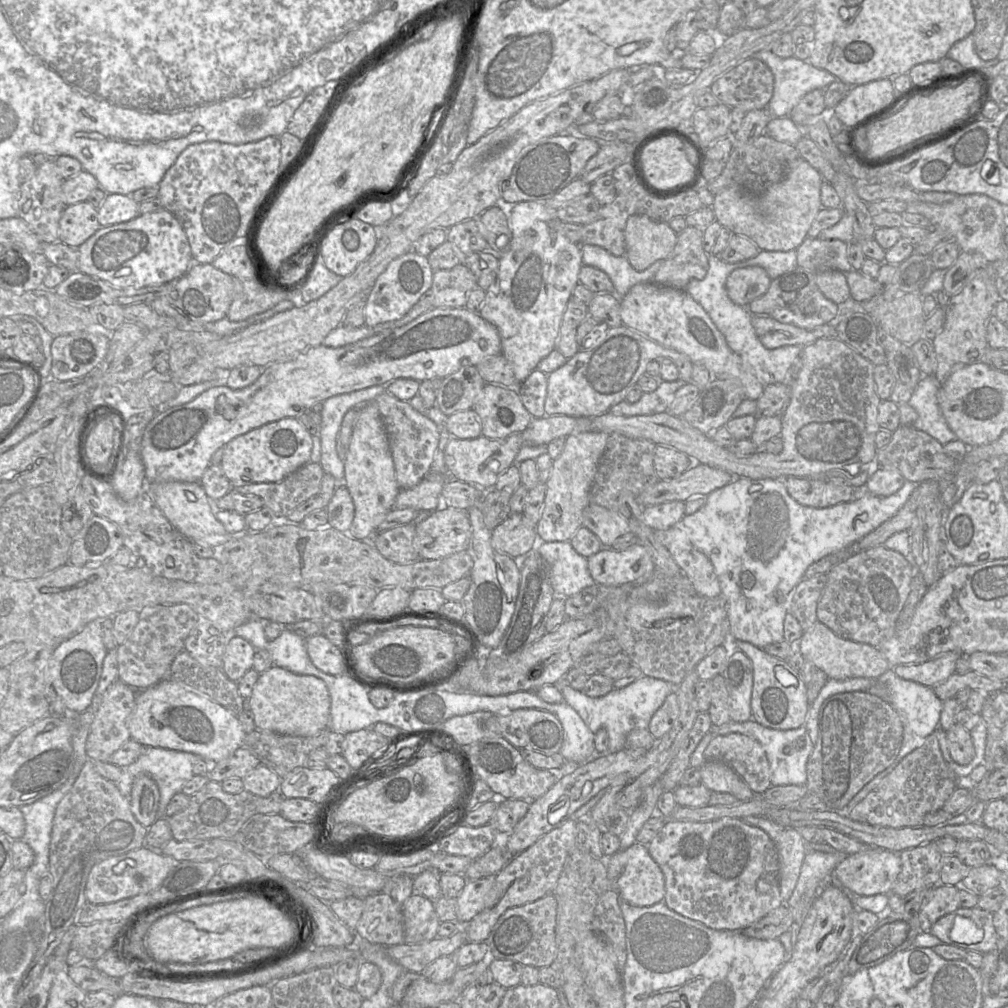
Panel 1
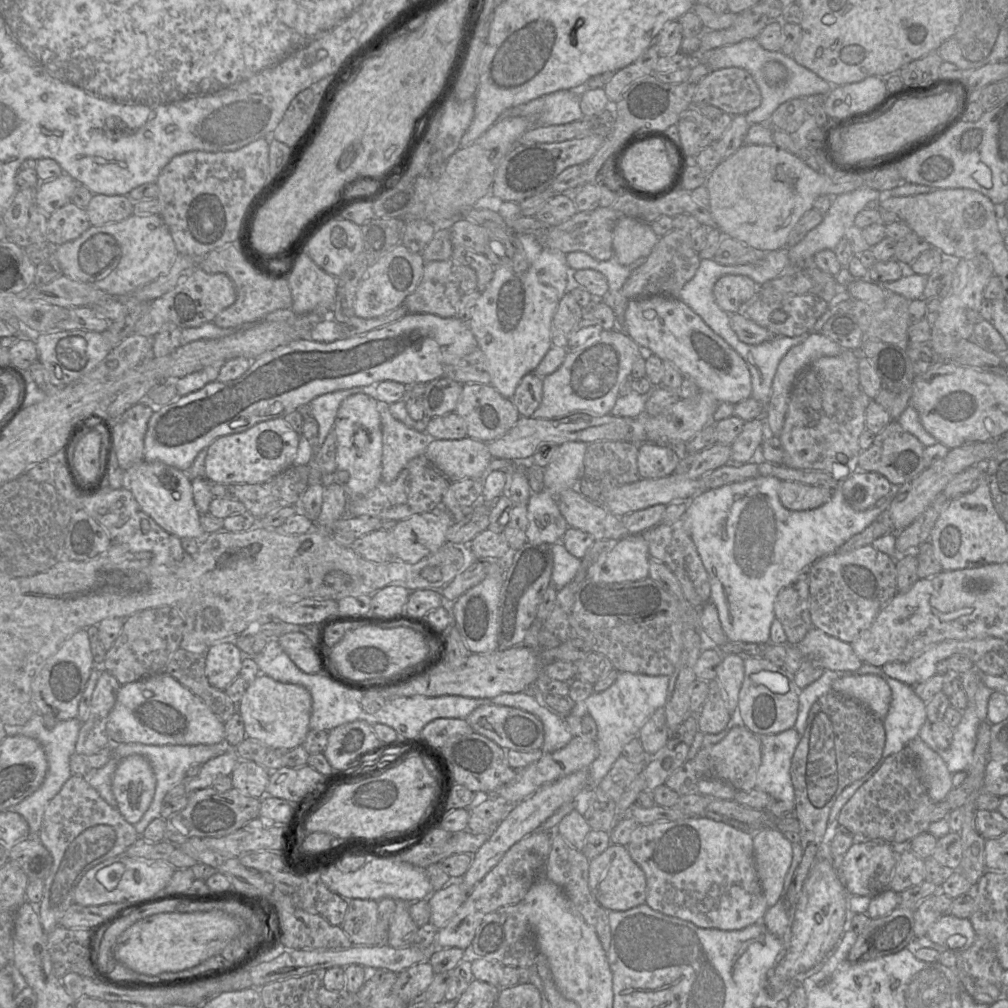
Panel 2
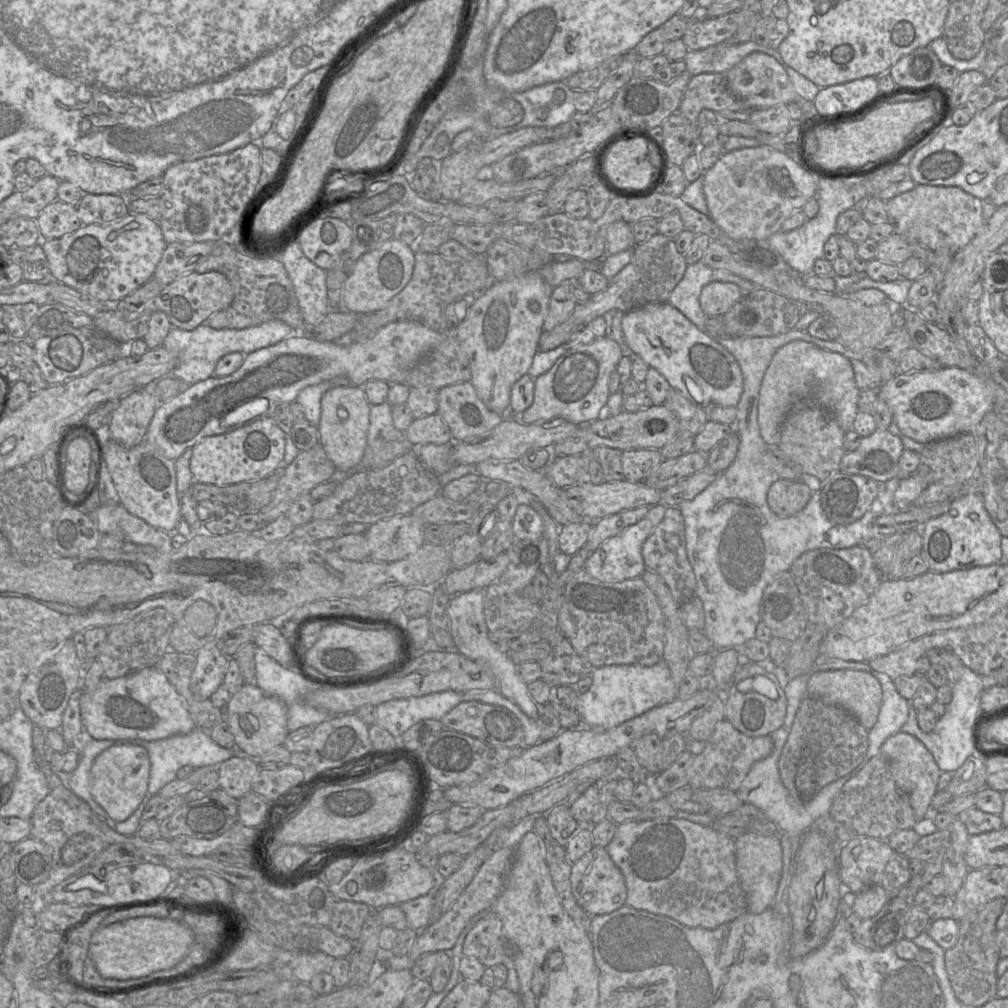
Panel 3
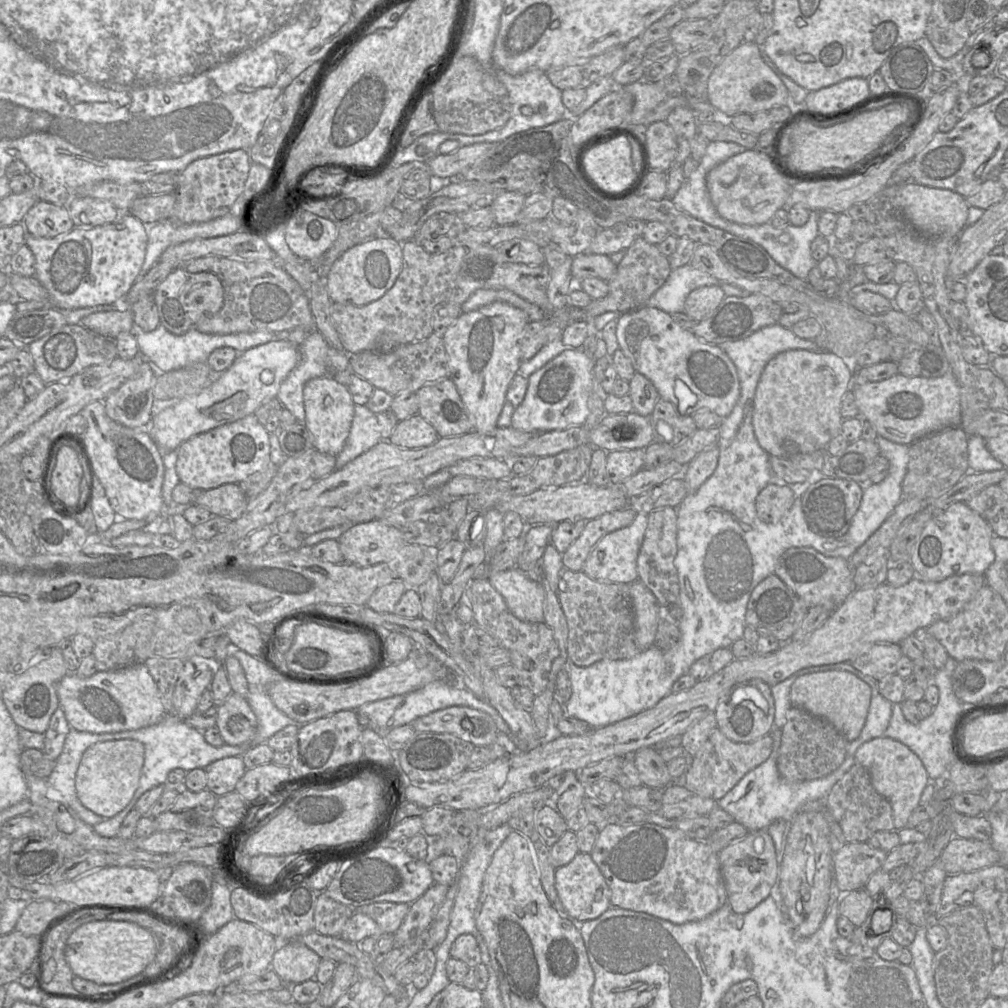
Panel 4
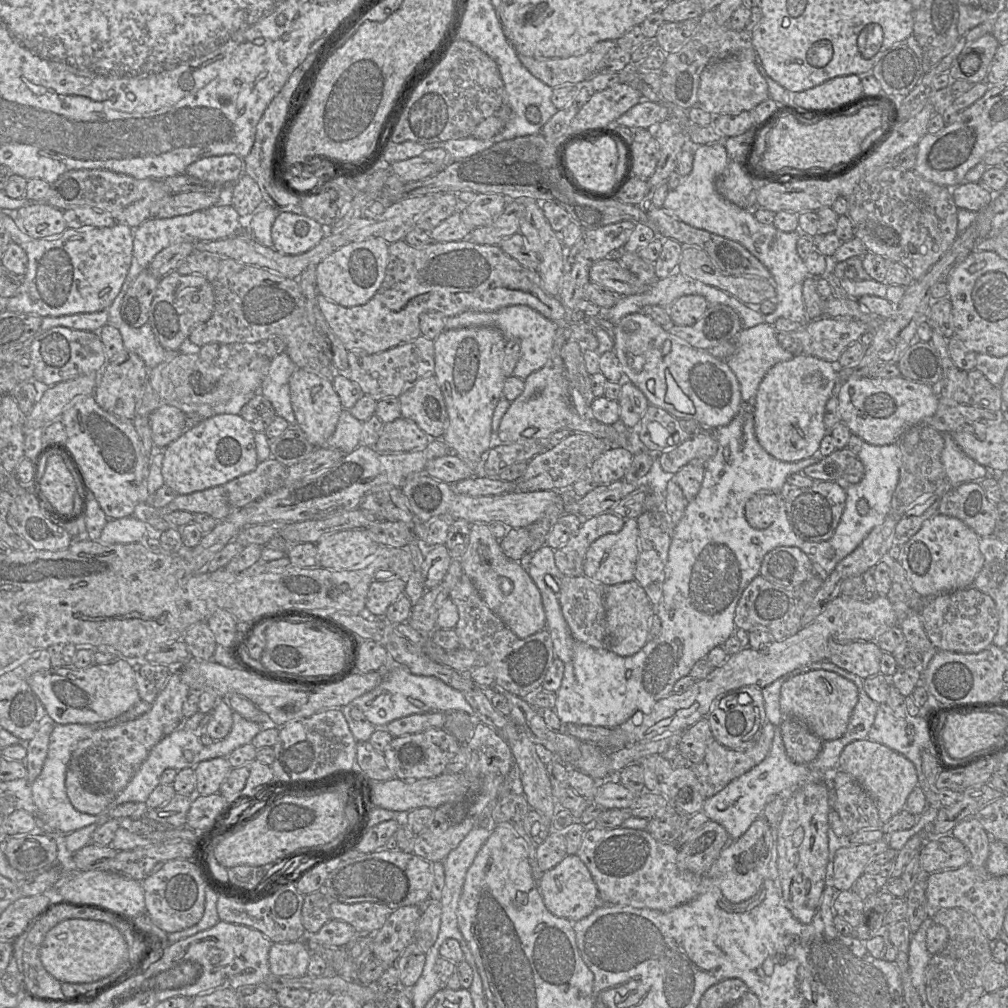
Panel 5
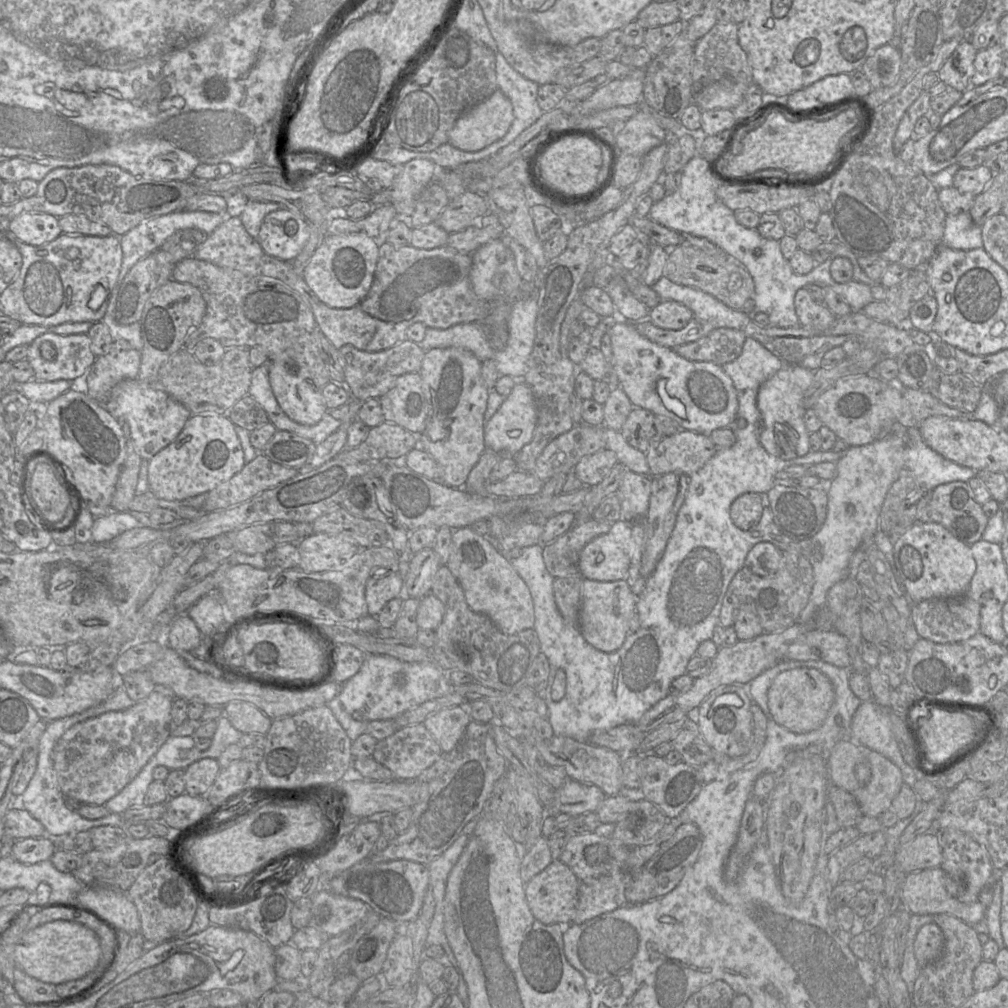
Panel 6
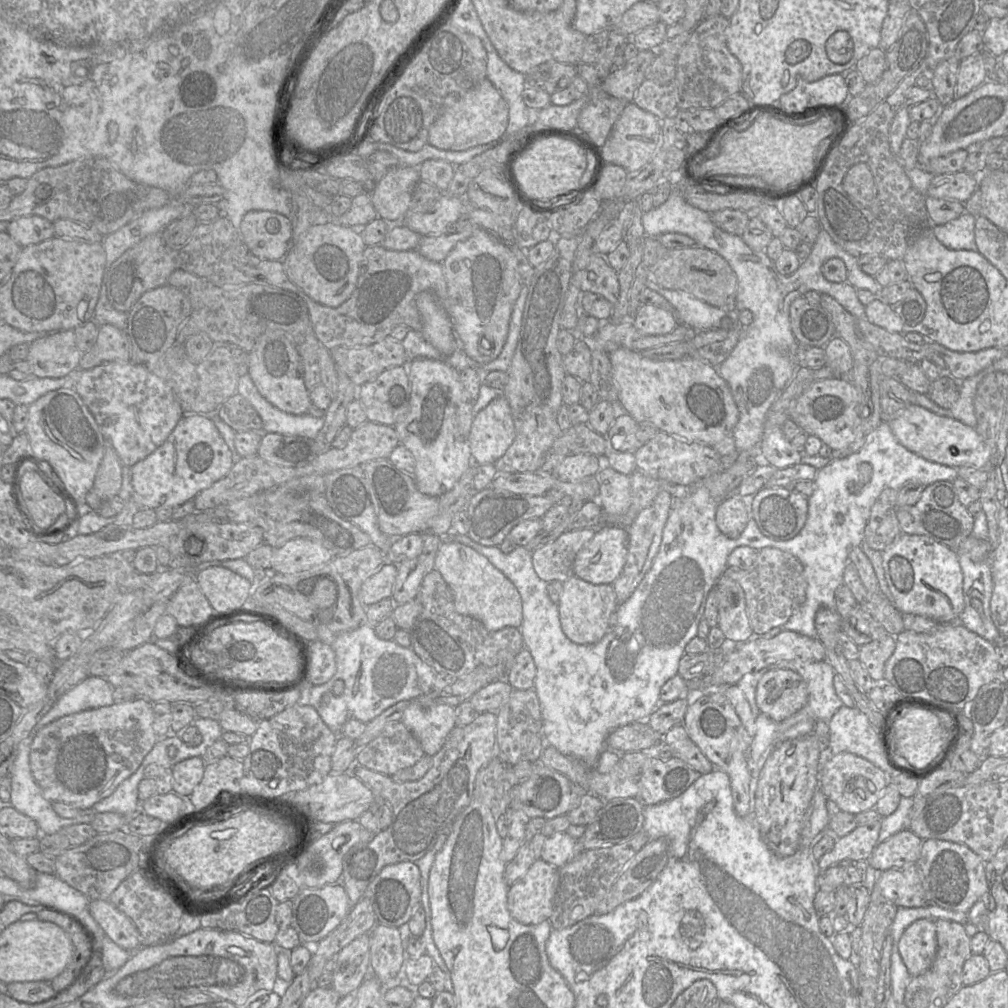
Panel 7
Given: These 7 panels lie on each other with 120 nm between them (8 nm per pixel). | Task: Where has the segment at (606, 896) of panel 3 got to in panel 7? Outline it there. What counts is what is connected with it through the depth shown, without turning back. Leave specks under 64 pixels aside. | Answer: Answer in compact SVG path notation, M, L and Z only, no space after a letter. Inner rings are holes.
M538 859L524 877L509 886L507 908L510 915L525 925L548 921L559 882L558 868Z

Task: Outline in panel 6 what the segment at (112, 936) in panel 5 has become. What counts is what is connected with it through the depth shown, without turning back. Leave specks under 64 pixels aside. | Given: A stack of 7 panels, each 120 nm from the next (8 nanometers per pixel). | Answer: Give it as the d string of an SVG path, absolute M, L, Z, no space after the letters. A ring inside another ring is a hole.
M55 920L55 921L47 922L40 926L39 926L39 921L37 921L35 923L35 925L36 925L35 928L27 931L26 933L24 933L22 935L22 937L19 940L19 943L17 944L17 946L15 948L15 952L14 952L14 959L15 959L16 966L19 967L21 970L23 970L29 976L31 976L37 980L40 980L42 982L57 985L57 984L60 984L63 982L83 978L87 974L92 972L98 966L100 956L101 956L101 944L100 944L98 935L91 929L87 928L86 926L84 926L80 923L73 922L73 921L66 921L66 920Z

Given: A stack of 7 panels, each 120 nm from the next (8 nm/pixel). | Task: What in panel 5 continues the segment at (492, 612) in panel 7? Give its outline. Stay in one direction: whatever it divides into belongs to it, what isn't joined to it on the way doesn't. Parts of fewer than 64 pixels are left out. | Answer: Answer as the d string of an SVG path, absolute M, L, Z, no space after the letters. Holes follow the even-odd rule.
M487 523L471 524L470 540L460 558L465 575L475 584L488 608L519 638L525 638L546 627L546 616L539 589L528 572L517 561L507 558Z

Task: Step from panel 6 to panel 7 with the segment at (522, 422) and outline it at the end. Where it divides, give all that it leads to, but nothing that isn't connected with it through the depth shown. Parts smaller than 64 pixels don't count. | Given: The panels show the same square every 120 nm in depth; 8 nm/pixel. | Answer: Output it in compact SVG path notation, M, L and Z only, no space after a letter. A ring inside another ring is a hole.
M499 395L473 418L468 437L472 464L493 464L505 454L515 435L509 403Z

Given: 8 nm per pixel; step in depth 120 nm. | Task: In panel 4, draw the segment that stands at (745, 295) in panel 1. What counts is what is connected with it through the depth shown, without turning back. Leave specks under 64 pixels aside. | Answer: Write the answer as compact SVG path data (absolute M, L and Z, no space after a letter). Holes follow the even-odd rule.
M721 286L698 287L687 296L684 313L695 321L701 321L708 317L725 297Z

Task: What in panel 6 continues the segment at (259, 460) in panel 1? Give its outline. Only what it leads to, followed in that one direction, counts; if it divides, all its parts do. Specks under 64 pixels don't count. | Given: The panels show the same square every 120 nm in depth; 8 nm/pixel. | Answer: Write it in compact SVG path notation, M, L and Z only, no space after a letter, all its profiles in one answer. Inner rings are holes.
M223 414L191 415L176 439L149 460L149 490L158 499L182 501L208 493L229 480L245 465L244 452L234 428L232 421Z

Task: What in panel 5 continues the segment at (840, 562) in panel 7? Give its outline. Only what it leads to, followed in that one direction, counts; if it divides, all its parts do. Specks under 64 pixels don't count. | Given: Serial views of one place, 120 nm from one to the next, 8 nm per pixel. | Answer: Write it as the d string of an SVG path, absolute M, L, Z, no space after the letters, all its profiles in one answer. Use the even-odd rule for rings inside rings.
M945 435L941 460L951 486L988 477L989 469L968 457L954 442L951 435ZM865 442L856 455L864 466L864 477L858 483L845 486L845 509L833 536L827 540L835 549L835 556L830 561L837 564L855 550L871 530L890 514L892 495L900 477L900 451L897 442L887 445Z

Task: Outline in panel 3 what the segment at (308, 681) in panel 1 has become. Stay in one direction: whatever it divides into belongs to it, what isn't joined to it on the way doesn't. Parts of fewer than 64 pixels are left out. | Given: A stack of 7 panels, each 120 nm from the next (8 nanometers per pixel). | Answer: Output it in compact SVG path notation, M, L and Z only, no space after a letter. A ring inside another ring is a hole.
M255 683L244 684L232 696L225 710L225 721L234 737L235 745L250 758L258 758L276 746L283 745L289 730L287 706L280 698L262 691Z

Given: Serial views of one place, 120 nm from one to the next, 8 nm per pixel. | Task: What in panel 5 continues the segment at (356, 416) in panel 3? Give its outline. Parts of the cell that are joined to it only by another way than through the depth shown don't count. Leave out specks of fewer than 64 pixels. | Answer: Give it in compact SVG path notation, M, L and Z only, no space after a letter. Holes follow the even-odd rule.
M298 368L289 378L289 389L290 402L296 419L295 425L300 428L315 448L323 446L335 431L339 416L343 411L332 382Z

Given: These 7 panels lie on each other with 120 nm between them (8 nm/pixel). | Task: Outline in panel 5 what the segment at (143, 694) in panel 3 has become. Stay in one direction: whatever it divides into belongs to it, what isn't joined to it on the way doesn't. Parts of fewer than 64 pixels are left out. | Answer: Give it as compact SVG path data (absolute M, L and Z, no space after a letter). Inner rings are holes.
M125 660L108 664L93 663L89 667L50 668L38 671L28 684L43 704L47 715L56 724L93 724L114 719L141 700L136 684L134 667Z

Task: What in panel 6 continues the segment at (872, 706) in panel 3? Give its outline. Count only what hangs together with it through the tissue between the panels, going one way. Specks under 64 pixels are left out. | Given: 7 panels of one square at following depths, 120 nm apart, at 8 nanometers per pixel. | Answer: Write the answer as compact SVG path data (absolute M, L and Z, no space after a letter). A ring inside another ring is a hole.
M794 668L778 674L768 690L768 707L771 719L795 733L808 733L823 724L834 702L832 683L814 668Z

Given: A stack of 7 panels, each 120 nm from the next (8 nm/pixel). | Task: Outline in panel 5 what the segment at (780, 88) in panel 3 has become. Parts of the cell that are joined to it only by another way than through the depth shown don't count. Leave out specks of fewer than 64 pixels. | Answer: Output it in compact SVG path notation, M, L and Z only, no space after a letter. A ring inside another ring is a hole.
M738 55L710 61L701 73L697 96L700 108L713 116L750 111L770 98L767 82L756 62Z

